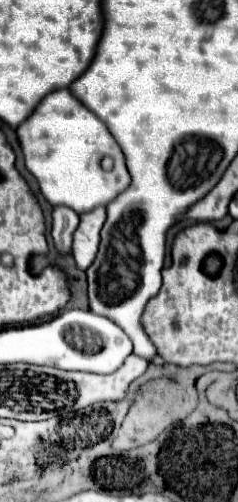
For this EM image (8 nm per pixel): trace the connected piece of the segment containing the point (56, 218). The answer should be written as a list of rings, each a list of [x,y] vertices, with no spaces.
[[[55,207],[53,209],[53,243],[59,255],[67,255],[71,251],[71,237],[79,225],[79,215],[69,207]]]

